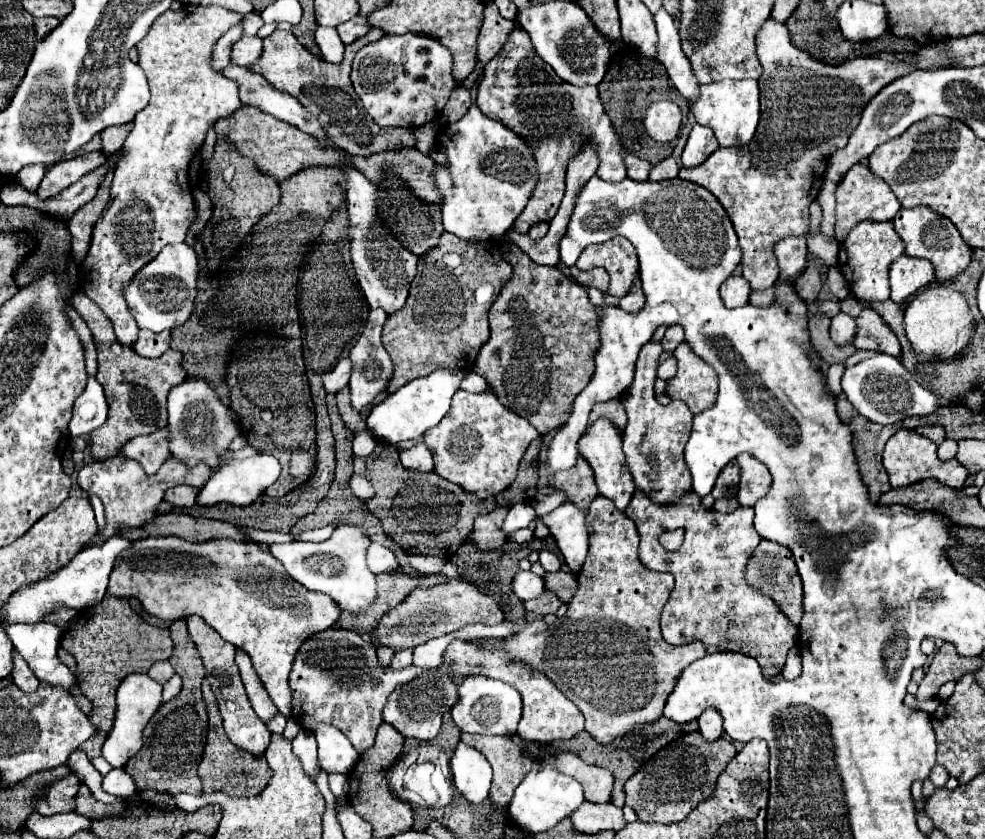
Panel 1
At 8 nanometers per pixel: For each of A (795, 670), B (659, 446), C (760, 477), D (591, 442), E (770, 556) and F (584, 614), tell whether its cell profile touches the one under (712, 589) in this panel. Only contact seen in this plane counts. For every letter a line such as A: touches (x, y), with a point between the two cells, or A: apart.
A: touches (786, 657)
B: touches (662, 504)
C: touches (746, 506)
D: touches (630, 500)
E: touches (765, 594)
F: touches (670, 594)

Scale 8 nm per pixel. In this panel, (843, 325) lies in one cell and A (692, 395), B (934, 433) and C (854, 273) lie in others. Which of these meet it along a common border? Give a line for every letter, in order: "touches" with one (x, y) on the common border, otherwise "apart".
A: apart
B: apart
C: apart

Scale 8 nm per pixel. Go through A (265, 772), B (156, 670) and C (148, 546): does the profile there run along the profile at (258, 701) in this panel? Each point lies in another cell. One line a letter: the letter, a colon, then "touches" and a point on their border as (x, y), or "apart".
A: apart
B: apart
C: touches (259, 677)

